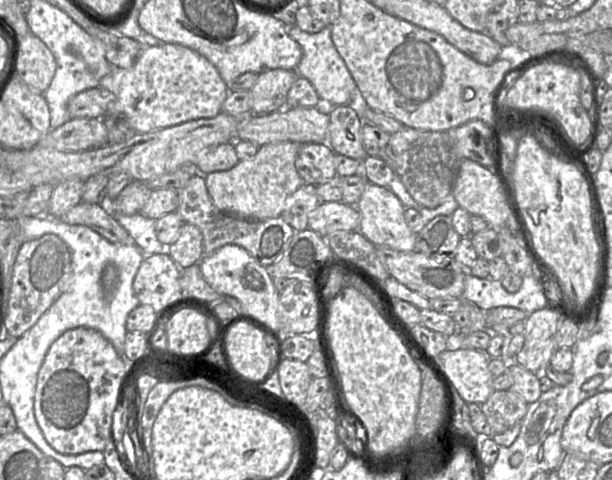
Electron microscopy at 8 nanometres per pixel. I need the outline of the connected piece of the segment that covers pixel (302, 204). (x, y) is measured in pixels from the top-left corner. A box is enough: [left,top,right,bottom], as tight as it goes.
[281,184,321,232]

